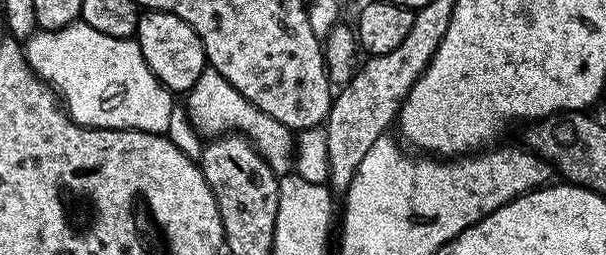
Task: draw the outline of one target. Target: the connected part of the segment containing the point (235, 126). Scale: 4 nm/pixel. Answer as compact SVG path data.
M207 67L203 75L195 83L195 87L187 94L189 100L189 121L197 133L202 133L205 139L220 137L226 133L239 132L253 140L258 151L265 157L265 161L277 176L283 176L295 170L298 175L308 182L324 185L329 180L329 156L327 155L327 135L324 128L303 129L296 134L297 158L293 161L295 153L293 149L294 132L279 123L266 112L259 111L250 103L248 96L231 87L219 71Z

